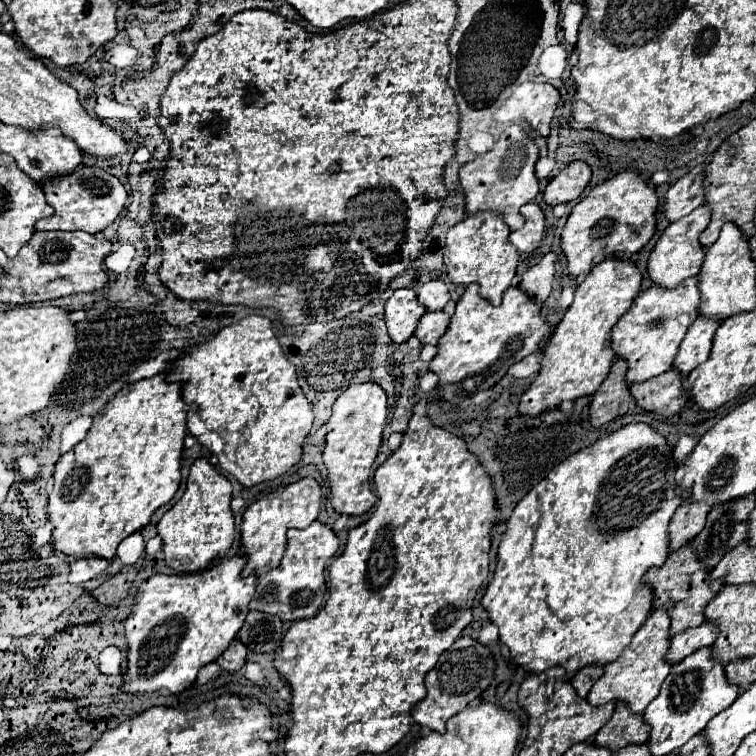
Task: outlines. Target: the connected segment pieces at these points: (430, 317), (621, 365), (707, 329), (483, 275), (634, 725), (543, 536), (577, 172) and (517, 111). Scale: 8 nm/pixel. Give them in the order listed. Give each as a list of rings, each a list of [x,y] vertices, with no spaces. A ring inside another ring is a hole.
[[[428,310],[420,318],[414,334],[422,340],[422,344],[438,344],[438,340],[448,330],[448,322],[450,322],[450,316],[446,312],[442,312],[442,310],[432,312],[432,310]]]
[[[618,358],[616,364],[612,364],[610,368],[608,378],[592,394],[592,402],[590,402],[592,426],[602,426],[628,412],[630,404],[634,402],[634,396],[628,390],[626,372],[628,372],[628,362]]]
[[[698,316],[692,322],[692,326],[688,328],[688,332],[680,344],[680,352],[674,360],[674,368],[678,368],[684,376],[688,376],[696,366],[700,366],[710,354],[712,338],[714,338],[718,324],[720,324],[718,318]]]
[[[496,210],[468,214],[456,226],[450,228],[444,246],[444,264],[448,268],[448,278],[454,284],[480,284],[480,294],[494,306],[502,300],[502,292],[512,284],[518,266],[518,250],[508,240],[510,228],[504,216]]]
[[[618,702],[612,718],[608,720],[606,726],[598,730],[598,734],[594,736],[594,742],[608,746],[610,750],[616,752],[630,742],[634,744],[648,742],[650,730],[652,728],[650,724],[644,722],[642,714],[632,714],[626,702]]]
[[[632,422],[622,426],[620,430],[608,434],[606,438],[596,440],[592,446],[578,450],[576,454],[570,454],[566,460],[562,460],[558,466],[554,466],[544,480],[540,480],[514,508],[508,528],[502,536],[500,548],[498,548],[498,564],[494,578],[490,580],[486,594],[482,598],[482,606],[488,610],[490,620],[500,628],[500,642],[504,642],[510,648],[512,660],[530,672],[544,672],[556,664],[562,664],[566,668],[568,678],[572,678],[580,668],[586,664],[608,664],[616,660],[624,648],[630,644],[634,632],[644,624],[644,620],[650,614],[650,608],[654,604],[654,594],[644,584],[642,576],[650,566],[662,566],[662,562],[668,556],[668,522],[676,508],[680,506],[682,498],[676,494],[674,486],[674,474],[676,474],[676,458],[672,454],[672,448],[668,446],[666,438],[658,434],[650,424],[644,422]]]
[[[570,162],[564,170],[560,170],[560,174],[556,174],[550,184],[544,190],[544,202],[550,206],[556,206],[560,202],[570,202],[576,200],[586,184],[590,182],[590,166],[586,162]]]
[[[524,82],[494,114],[498,122],[522,122],[522,118],[542,136],[550,132],[550,120],[558,108],[560,92],[552,84]]]

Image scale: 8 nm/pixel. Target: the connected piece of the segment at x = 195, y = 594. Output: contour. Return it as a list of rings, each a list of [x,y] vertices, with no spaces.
[[[240,552],[210,570],[174,576],[152,574],[140,584],[132,612],[124,622],[130,676],[130,682],[124,684],[126,692],[156,692],[160,688],[166,688],[170,692],[182,692],[196,680],[196,674],[204,664],[216,660],[216,656],[234,640],[234,636],[242,628],[242,622],[248,614],[248,604],[256,592],[258,576],[250,574],[242,578],[244,566],[246,554]]]

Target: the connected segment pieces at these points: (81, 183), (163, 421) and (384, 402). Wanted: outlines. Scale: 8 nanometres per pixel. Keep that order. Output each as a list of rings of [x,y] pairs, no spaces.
[[[80,166],[70,178],[58,178],[58,182],[50,182],[42,190],[46,202],[54,208],[54,216],[38,220],[36,230],[82,230],[88,234],[98,234],[110,226],[122,212],[128,196],[122,182],[98,166]]]
[[[166,372],[126,384],[106,406],[94,416],[86,438],[78,442],[56,462],[54,488],[48,502],[48,518],[52,522],[52,544],[70,560],[84,556],[100,556],[112,560],[118,544],[132,532],[144,528],[156,508],[170,502],[180,486],[180,462],[186,438],[186,416],[190,406],[182,400],[182,382],[168,382]]]
[[[350,384],[334,402],[332,416],[328,420],[324,464],[328,468],[330,500],[338,514],[364,514],[374,502],[376,494],[370,486],[372,462],[378,456],[382,444],[382,430],[388,418],[388,398],[386,392],[374,384]]]

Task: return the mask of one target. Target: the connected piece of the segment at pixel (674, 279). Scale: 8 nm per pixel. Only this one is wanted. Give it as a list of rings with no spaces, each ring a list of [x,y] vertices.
[[[702,204],[698,206],[696,210],[692,210],[688,216],[672,222],[664,234],[660,236],[660,240],[656,242],[652,254],[650,254],[650,260],[648,260],[648,274],[650,278],[664,286],[664,288],[674,288],[678,286],[682,280],[686,278],[692,278],[700,272],[702,268],[702,262],[704,262],[704,254],[706,254],[706,248],[700,244],[700,234],[702,230],[710,224],[710,204]]]

